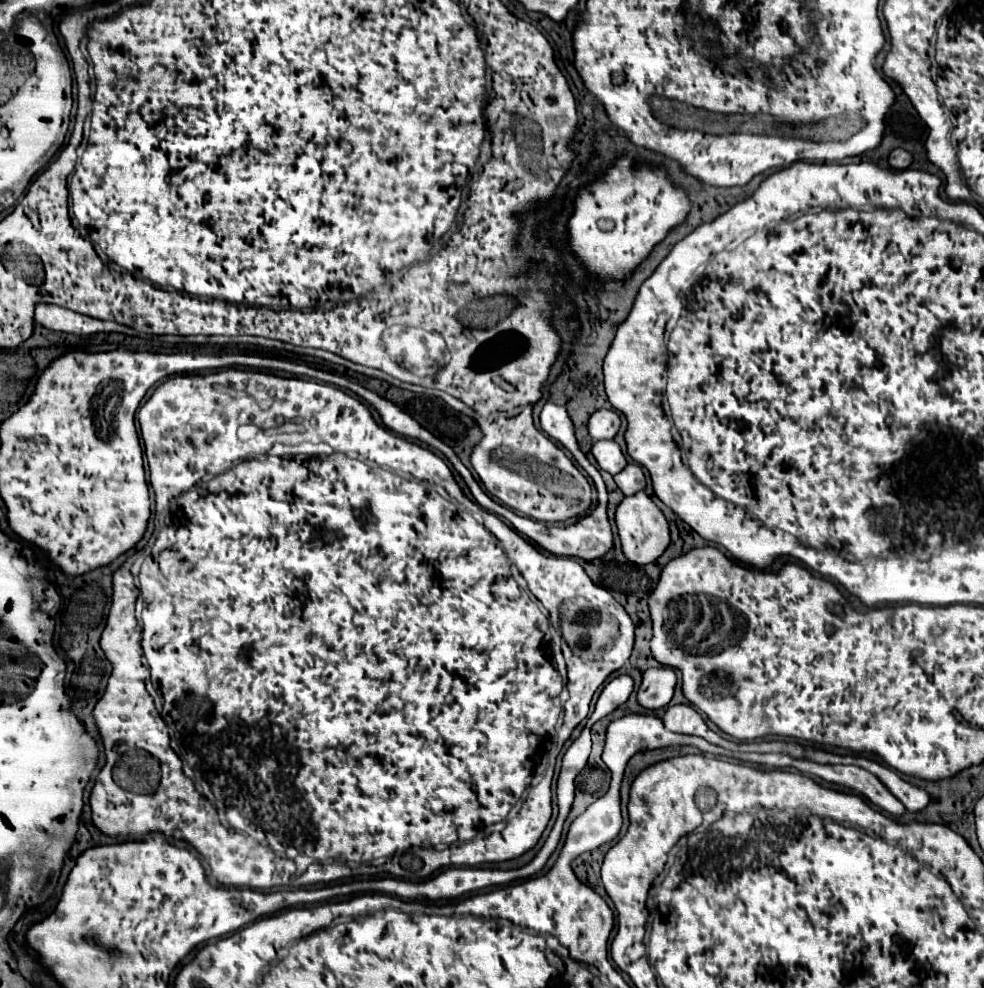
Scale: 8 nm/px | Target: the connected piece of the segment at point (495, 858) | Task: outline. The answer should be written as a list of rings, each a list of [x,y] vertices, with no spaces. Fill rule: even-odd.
[[[221,369],[221,371],[217,371],[217,373],[205,373],[205,375],[177,375],[177,377],[171,377],[171,379],[167,379],[167,381],[165,381],[165,383],[161,383],[161,385],[159,385],[159,387],[157,387],[157,389],[155,389],[155,393],[153,393],[153,395],[151,395],[151,397],[149,397],[149,399],[147,399],[147,403],[145,403],[145,405],[143,405],[143,407],[141,407],[141,409],[139,409],[139,415],[137,415],[137,419],[139,419],[139,427],[141,427],[141,437],[143,437],[143,443],[145,443],[145,455],[147,455],[147,461],[149,461],[149,483],[151,483],[151,487],[153,487],[153,491],[155,491],[155,503],[157,503],[157,505],[155,505],[155,515],[161,515],[161,513],[163,513],[163,511],[165,511],[165,509],[169,509],[169,511],[167,511],[167,515],[165,515],[165,519],[163,519],[163,523],[165,523],[165,525],[163,525],[163,529],[161,529],[161,531],[159,531],[159,535],[157,535],[157,541],[155,541],[155,545],[153,545],[153,547],[151,547],[151,555],[149,555],[149,557],[147,557],[147,559],[145,559],[145,563],[143,563],[143,567],[141,567],[141,571],[139,571],[139,583],[141,583],[141,587],[139,587],[139,591],[141,591],[141,597],[143,597],[143,605],[145,605],[145,607],[143,607],[143,641],[141,641],[141,627],[139,627],[139,623],[137,623],[137,619],[135,619],[135,601],[137,601],[137,587],[135,587],[135,583],[133,583],[133,575],[131,575],[131,571],[129,571],[129,569],[131,569],[131,561],[125,561],[125,563],[123,563],[123,565],[121,565],[121,567],[119,567],[119,569],[117,569],[117,571],[115,571],[115,573],[113,573],[113,605],[111,605],[111,609],[109,609],[109,617],[107,617],[107,625],[105,625],[105,629],[103,629],[103,635],[101,635],[101,649],[103,649],[103,651],[105,651],[105,657],[107,657],[107,659],[109,659],[109,661],[111,661],[111,665],[113,665],[113,673],[111,673],[111,677],[109,677],[109,685],[107,685],[107,689],[105,689],[105,693],[103,693],[103,697],[101,697],[101,699],[99,699],[99,703],[97,703],[97,707],[95,707],[95,711],[93,711],[93,713],[95,713],[95,719],[97,719],[97,725],[99,725],[99,731],[101,731],[101,737],[103,737],[103,745],[105,745],[105,755],[107,755],[107,765],[105,765],[105,767],[103,767],[103,769],[101,769],[101,773],[99,773],[99,777],[97,777],[97,783],[95,783],[95,787],[93,787],[93,789],[91,789],[91,797],[89,797],[89,803],[91,803],[91,809],[93,809],[93,825],[95,825],[95,827],[97,827],[97,829],[101,829],[101,833],[105,833],[105,835],[159,835],[159,833],[161,833],[161,835],[165,835],[165,837],[171,837],[171,839],[173,839],[173,837],[175,837],[175,839],[183,839],[183,841],[185,841],[185,843],[189,843],[189,845],[191,845],[191,847],[193,847],[193,849],[195,849],[195,851],[197,851],[197,853],[199,853],[199,855],[201,855],[201,856],[200,856],[200,858],[201,858],[201,861],[202,861],[202,864],[203,864],[203,867],[204,867],[204,870],[205,870],[205,874],[206,874],[206,876],[207,876],[207,878],[208,878],[208,879],[209,879],[209,877],[210,877],[210,876],[211,876],[211,878],[212,878],[212,880],[213,880],[213,883],[215,883],[215,884],[216,884],[216,885],[219,885],[219,886],[223,886],[223,887],[236,887],[236,888],[243,888],[243,887],[251,887],[251,889],[271,889],[271,887],[305,887],[305,885],[315,885],[315,883],[331,883],[331,881],[337,881],[337,879],[347,879],[347,877],[363,877],[363,875],[371,875],[371,877],[375,877],[375,875],[391,875],[391,877],[397,877],[397,879],[405,879],[405,881],[421,881],[421,879],[425,879],[425,877],[429,877],[429,875],[431,875],[431,873],[433,873],[433,871],[437,871],[437,869],[441,869],[441,867],[449,867],[449,865],[469,865],[469,867],[475,867],[475,865],[481,865],[481,863],[499,863],[499,861],[509,861],[509,859],[515,859],[515,857],[519,857],[519,855],[523,855],[523,853],[527,853],[527,851],[529,851],[529,849],[533,849],[533,847],[535,847],[535,845],[537,845],[537,841],[539,841],[539,837],[541,837],[541,833],[543,833],[543,831],[545,831],[545,827],[547,827],[547,823],[549,823],[549,819],[551,819],[551,779],[553,779],[553,771],[551,771],[551,769],[549,769],[549,773],[545,773],[545,777],[541,777],[541,779],[537,779],[537,781],[535,781],[535,785],[533,785],[533,787],[529,787],[529,785],[531,785],[531,781],[533,781],[533,777],[535,777],[535,769],[537,769],[537,765],[539,765],[539,763],[541,763],[541,759],[543,759],[543,755],[545,755],[545,749],[547,749],[547,743],[549,743],[549,737],[553,737],[553,729],[555,729],[555,725],[557,725],[557,719],[559,719],[559,691],[561,691],[561,675],[559,675],[559,671],[557,671],[557,663],[555,663],[555,661],[553,661],[553,657],[551,657],[551,651],[549,651],[549,641],[551,641],[551,639],[549,639],[549,631],[551,631],[551,629],[556,629],[556,628],[554,628],[554,627],[553,627],[553,625],[552,625],[552,623],[555,623],[555,622],[557,622],[557,621],[556,621],[556,620],[554,620],[554,619],[550,619],[550,615],[549,615],[549,613],[548,613],[548,611],[547,611],[547,610],[546,610],[546,609],[549,609],[549,611],[557,611],[557,609],[559,609],[559,605],[561,605],[561,603],[563,603],[563,601],[567,601],[567,599],[569,599],[569,597],[577,597],[577,595],[581,595],[581,597],[585,597],[585,599],[587,599],[587,601],[591,601],[591,605],[593,605],[593,607],[595,607],[595,609],[601,609],[601,611],[607,611],[607,613],[611,613],[611,615],[613,615],[613,617],[615,617],[615,619],[617,619],[617,623],[619,623],[619,637],[617,637],[617,639],[615,639],[615,645],[613,645],[613,649],[609,649],[609,643],[583,643],[583,645],[581,645],[581,643],[567,643],[567,639],[565,639],[565,645],[563,645],[563,647],[567,647],[567,645],[569,645],[569,647],[571,647],[571,651],[573,651],[573,653],[569,653],[569,649],[563,649],[563,657],[565,657],[565,665],[567,665],[567,689],[569,689],[569,701],[567,701],[567,703],[565,703],[565,704],[564,704],[564,711],[565,711],[565,713],[564,713],[564,714],[565,714],[565,715],[564,715],[564,719],[563,719],[563,727],[561,727],[561,731],[559,731],[559,733],[557,733],[557,735],[558,735],[558,736],[557,736],[557,739],[556,739],[556,742],[557,742],[557,743],[556,743],[556,746],[557,746],[557,748],[559,748],[559,749],[560,749],[560,748],[561,748],[561,747],[562,747],[562,746],[563,746],[563,745],[564,745],[564,743],[565,743],[565,741],[567,741],[567,739],[569,739],[569,737],[571,737],[571,733],[573,733],[573,729],[575,729],[575,727],[577,727],[577,725],[579,725],[579,723],[581,723],[581,721],[583,721],[583,719],[585,719],[585,717],[587,717],[587,713],[589,713],[589,703],[591,703],[591,699],[593,699],[593,693],[595,693],[595,691],[597,691],[597,689],[599,689],[599,685],[601,685],[601,683],[603,683],[603,681],[605,681],[605,679],[607,679],[607,677],[609,677],[609,673],[613,673],[613,671],[617,671],[617,669],[619,669],[619,667],[621,667],[621,665],[623,665],[623,663],[625,663],[625,661],[627,661],[627,659],[629,659],[629,657],[631,657],[631,651],[633,651],[633,623],[631,623],[631,619],[629,619],[629,615],[627,615],[627,613],[625,613],[625,609],[623,609],[623,607],[621,607],[621,605],[619,605],[619,603],[617,603],[617,601],[615,601],[615,599],[613,599],[613,597],[611,597],[611,593],[609,593],[609,591],[607,591],[607,589],[601,589],[601,587],[599,587],[599,585],[595,585],[595,583],[593,583],[593,581],[591,581],[591,579],[589,579],[589,575],[587,575],[587,573],[585,573],[585,571],[583,571],[583,567],[581,567],[581,565],[579,565],[579,563],[577,563],[577,561],[573,561],[573,559],[565,559],[565,557],[555,557],[555,555],[551,555],[551,557],[547,557],[547,555],[543,555],[543,553],[539,553],[539,551],[537,551],[537,549],[535,549],[535,547],[533,547],[533,545],[531,545],[531,543],[527,543],[527,541],[525,541],[525,539],[523,539],[523,537],[521,537],[521,535],[517,535],[517,533],[515,533],[515,531],[513,531],[513,529],[511,529],[511,527],[509,527],[509,525],[505,525],[505,523],[503,523],[503,521],[501,521],[501,519],[499,519],[499,517],[497,517],[497,515],[493,515],[493,513],[487,513],[487,511],[481,511],[481,510],[482,510],[482,508],[481,508],[481,507],[477,507],[477,503],[475,503],[475,501],[469,501],[469,499],[467,499],[467,497],[465,497],[465,495],[463,495],[463,491],[461,491],[461,487],[459,487],[459,485],[457,485],[457,481],[455,481],[455,479],[453,479],[453,473],[451,473],[451,469],[449,469],[449,465],[447,465],[447,463],[445,463],[445,461],[443,461],[443,459],[441,459],[441,457],[439,457],[439,455],[435,455],[435,453],[433,453],[433,451],[429,451],[429,449],[425,449],[425,447],[421,447],[421,445],[417,445],[417,443],[411,443],[411,441],[407,441],[407,439],[403,439],[403,437],[399,437],[399,435],[395,435],[395,433],[391,433],[391,431],[387,431],[387,429],[385,429],[385,427],[383,427],[383,425],[379,425],[379,423],[377,423],[377,421],[375,421],[375,419],[373,419],[373,417],[371,417],[371,413],[369,413],[369,409],[367,409],[367,405],[365,405],[365,403],[361,403],[361,401],[359,401],[359,399],[355,399],[355,397],[351,397],[351,395],[347,395],[347,393],[345,393],[345,391],[341,391],[341,389],[337,389],[337,387],[333,387],[333,385],[325,385],[325,383],[315,383],[315,381],[307,381],[307,379],[297,379],[297,377],[277,377],[277,375],[271,375],[271,373],[263,373],[263,371],[249,371],[249,369]],[[277,417],[283,417],[283,421],[281,421],[281,423],[279,423],[279,421],[277,421]],[[245,423],[254,423],[254,424],[256,424],[256,425],[259,425],[259,426],[260,426],[260,427],[261,427],[261,428],[262,428],[262,432],[261,432],[261,433],[259,433],[259,434],[258,434],[258,435],[256,435],[256,436],[255,436],[255,437],[254,437],[254,438],[252,438],[252,439],[250,439],[250,440],[247,440],[247,441],[239,441],[239,439],[237,439],[237,427],[239,427],[239,425],[244,425],[244,424],[245,424]],[[281,425],[295,425],[295,427],[297,427],[297,431],[296,431],[296,432],[295,432],[295,433],[293,433],[293,434],[288,434],[288,433],[287,433],[287,434],[286,434],[286,433],[285,433],[285,434],[284,434],[284,435],[283,435],[283,436],[284,436],[284,439],[285,439],[285,441],[283,441],[283,440],[282,440],[282,438],[281,438],[281,440],[280,440],[280,441],[279,441],[279,440],[272,440],[272,437],[270,437],[270,436],[269,436],[269,434],[266,434],[266,432],[269,432],[269,430],[271,430],[271,429],[273,429],[273,430],[279,430],[279,429],[277,429],[277,428],[279,428],[279,427],[281,427]],[[141,645],[143,645],[143,653],[145,653],[145,659],[147,659],[147,663],[149,663],[149,669],[147,669],[147,667],[145,667],[145,665],[143,665],[143,663],[141,663],[141,659],[143,659],[143,655],[141,655]],[[149,671],[151,671],[151,683],[153,683],[153,687],[157,687],[157,693],[159,693],[159,697],[161,697],[161,701],[163,701],[163,713],[161,713],[161,715],[163,715],[163,717],[165,717],[165,719],[167,719],[167,715],[169,715],[169,733],[171,733],[171,747],[173,747],[173,749],[171,749],[171,747],[169,747],[169,733],[167,733],[167,729],[165,729],[165,723],[163,723],[163,719],[161,719],[161,715],[159,715],[159,713],[157,713],[157,709],[155,709],[155,705],[153,705],[153,699],[151,699],[151,695],[149,695],[149,693],[147,693],[147,689],[145,689],[145,681],[147,681],[147,679],[149,679]],[[179,759],[181,759],[181,761],[183,761],[183,765],[185,765],[185,769],[189,769],[189,771],[191,771],[191,775],[193,775],[193,777],[191,777],[191,779],[193,779],[193,781],[191,781],[191,779],[187,779],[187,777],[185,777],[185,775],[183,775],[183,771],[181,771],[181,763],[179,763]],[[527,787],[529,787],[529,791],[527,791],[527,799],[525,799],[525,801],[523,801],[523,803],[521,803],[521,809],[519,809],[519,811],[517,811],[517,813],[515,813],[515,815],[509,815],[509,811],[511,811],[511,809],[513,809],[513,805],[515,805],[515,803],[517,803],[517,801],[519,801],[519,799],[521,799],[521,795],[523,795],[523,791],[525,791],[525,789],[527,789]],[[215,809],[217,809],[217,811],[219,811],[219,815],[221,815],[221,819],[225,819],[225,821],[227,821],[227,825],[229,825],[229,827],[231,827],[231,829],[233,829],[233,831],[229,831],[229,829],[225,829],[225,827],[223,827],[223,825],[221,825],[221,823],[219,823],[219,817],[217,817],[217,811],[215,811]],[[309,815],[315,815],[315,825],[311,825],[311,823],[309,823],[309,835],[307,835],[307,833],[305,833],[305,825],[307,825],[307,823],[305,823],[305,817],[309,817]],[[439,843],[443,843],[443,847],[445,847],[445,849],[441,849],[441,851],[439,851],[439,849],[437,849],[437,845],[439,845]],[[297,855],[307,855],[307,857],[309,857],[309,855],[311,855],[311,857],[313,857],[313,859],[315,859],[315,863],[311,863],[311,865],[309,865],[309,869],[305,869],[305,871],[303,871],[303,873],[299,873],[299,871],[297,871],[297,867],[295,867],[295,861],[293,861],[293,859],[295,859],[295,857],[297,857]]]

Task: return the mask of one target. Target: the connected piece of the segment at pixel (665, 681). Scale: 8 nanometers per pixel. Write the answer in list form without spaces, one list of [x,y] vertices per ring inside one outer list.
[[[657,667],[657,669],[645,671],[643,683],[637,693],[639,705],[649,711],[657,711],[661,707],[667,707],[673,697],[675,683],[677,683],[677,675],[669,667]]]

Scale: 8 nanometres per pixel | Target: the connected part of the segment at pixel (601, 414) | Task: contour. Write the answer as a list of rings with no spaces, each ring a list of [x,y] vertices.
[[[599,409],[589,417],[587,431],[593,441],[599,439],[613,439],[615,433],[619,431],[621,419],[619,414],[613,409]]]

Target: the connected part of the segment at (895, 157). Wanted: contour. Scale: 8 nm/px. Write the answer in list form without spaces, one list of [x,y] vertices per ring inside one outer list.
[[[893,149],[889,153],[889,165],[893,169],[907,169],[911,165],[911,153],[905,149]]]

